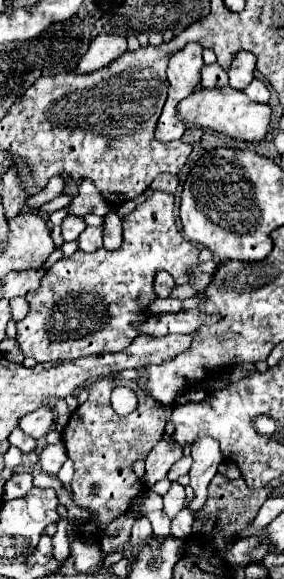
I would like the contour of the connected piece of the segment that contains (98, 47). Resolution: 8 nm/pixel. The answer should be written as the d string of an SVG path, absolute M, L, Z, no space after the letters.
M99 35L87 49L87 53L79 59L75 73L89 75L95 73L109 63L113 63L119 55L127 51L127 41L123 35Z

